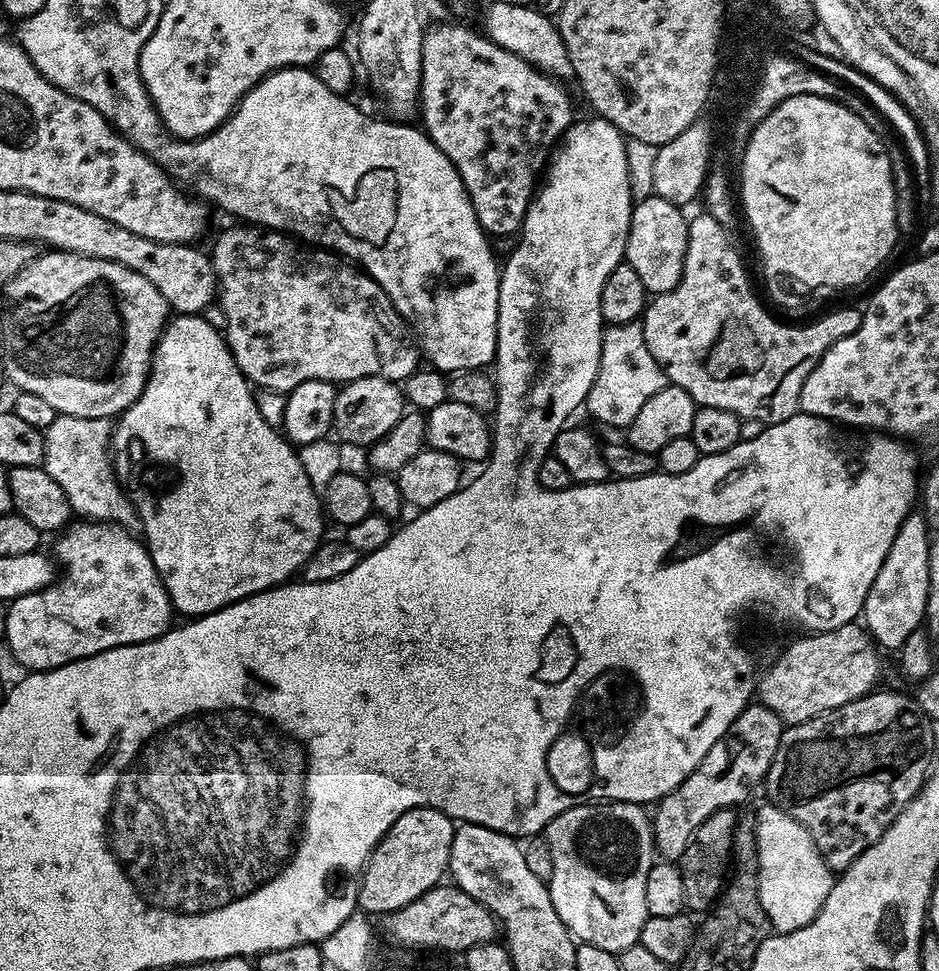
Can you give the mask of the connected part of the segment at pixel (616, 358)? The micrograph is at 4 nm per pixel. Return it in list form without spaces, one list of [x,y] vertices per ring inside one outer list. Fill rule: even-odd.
[[[633,322],[630,324],[614,324],[604,329],[604,338],[600,341],[600,365],[598,374],[594,378],[594,386],[590,386],[590,394],[584,399],[583,407],[588,408],[588,412],[600,424],[605,424],[608,428],[620,428],[626,430],[630,422],[634,422],[638,410],[642,410],[645,404],[653,394],[658,394],[658,390],[666,387],[666,377],[660,363],[650,354],[646,346],[644,337],[643,323]]]

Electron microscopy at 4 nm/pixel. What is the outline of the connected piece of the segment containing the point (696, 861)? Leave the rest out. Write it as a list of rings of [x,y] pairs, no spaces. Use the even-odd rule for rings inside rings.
[[[723,808],[710,814],[710,818],[706,818],[706,822],[698,826],[695,840],[690,842],[690,846],[686,846],[680,856],[678,867],[682,874],[682,890],[686,890],[684,902],[689,909],[693,908],[693,913],[707,913],[724,890],[726,877],[730,872],[732,839],[736,833],[737,819],[737,813],[731,808]]]

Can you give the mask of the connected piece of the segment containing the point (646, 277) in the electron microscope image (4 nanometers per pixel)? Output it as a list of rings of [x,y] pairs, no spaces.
[[[648,194],[641,204],[639,201],[632,209],[624,260],[634,266],[638,278],[642,278],[642,286],[649,293],[659,294],[674,290],[674,286],[678,286],[682,278],[688,250],[689,217],[680,212],[683,211],[677,205],[655,194]]]

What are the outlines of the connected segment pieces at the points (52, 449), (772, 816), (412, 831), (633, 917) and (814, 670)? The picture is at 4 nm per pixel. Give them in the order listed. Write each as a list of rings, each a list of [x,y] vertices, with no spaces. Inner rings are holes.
[[[57,414],[44,433],[44,462],[42,467],[66,494],[68,505],[77,517],[97,522],[111,522],[136,534],[141,531],[140,516],[128,499],[128,493],[118,479],[113,457],[108,457],[108,443],[114,440],[111,419],[78,418]]]
[[[764,802],[760,809],[755,809],[754,815],[762,910],[766,910],[777,933],[792,932],[806,926],[816,917],[818,910],[822,910],[822,902],[826,902],[834,883],[834,872],[821,858],[808,829],[790,818],[790,814],[771,802]]]
[[[412,808],[390,826],[390,830],[380,839],[372,853],[368,855],[368,863],[362,869],[360,880],[360,896],[358,904],[365,913],[381,912],[387,914],[397,912],[402,906],[414,902],[422,894],[426,894],[432,888],[441,883],[440,880],[449,871],[450,846],[452,845],[452,834],[454,821],[452,817],[437,808]]]
[[[629,800],[583,803],[573,803],[571,808],[550,821],[546,829],[550,858],[554,858],[554,874],[547,881],[548,893],[558,918],[562,918],[569,933],[579,943],[619,954],[639,944],[642,926],[649,918],[646,874],[650,874],[654,863],[652,821],[641,805],[632,804]]]
[[[859,623],[843,624],[829,632],[805,634],[793,639],[788,646],[761,678],[758,696],[759,703],[774,710],[785,725],[801,724],[826,710],[841,708],[846,702],[869,695],[877,687],[881,653]]]

